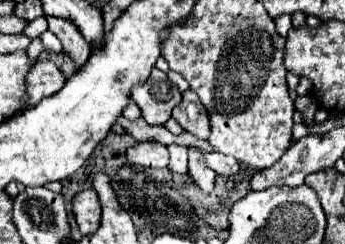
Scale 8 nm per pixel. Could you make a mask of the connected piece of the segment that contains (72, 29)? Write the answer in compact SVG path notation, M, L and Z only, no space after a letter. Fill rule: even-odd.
M47 17L47 23L49 23L49 31L53 31L61 39L63 51L77 63L77 67L83 67L85 61L89 59L91 47L81 35L81 31L73 25L73 21L65 17Z

